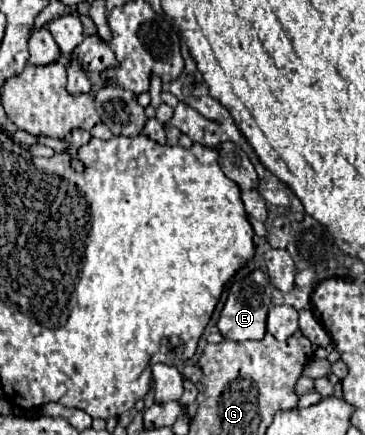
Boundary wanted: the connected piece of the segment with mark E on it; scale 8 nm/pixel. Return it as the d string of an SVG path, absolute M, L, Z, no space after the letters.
M255 269L247 279L239 281L237 285L231 285L229 289L229 297L227 303L221 311L219 317L219 331L225 339L233 339L233 341L245 341L245 339L263 339L265 337L265 321L267 321L267 311L271 307L271 283L269 277L261 271Z

